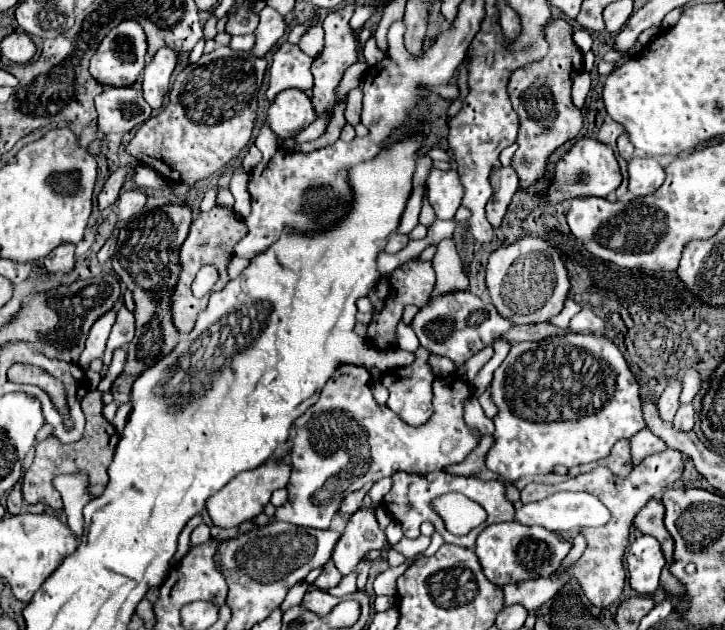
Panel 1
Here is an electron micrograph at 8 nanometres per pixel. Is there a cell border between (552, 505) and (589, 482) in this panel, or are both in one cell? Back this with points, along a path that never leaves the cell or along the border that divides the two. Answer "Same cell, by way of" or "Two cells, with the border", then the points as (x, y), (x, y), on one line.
Two cells, with the border (524, 505), (538, 502), (560, 491), (588, 492), (596, 496), (606, 506), (606, 509), (609, 509), (610, 518), (601, 527), (584, 527), (580, 529)

